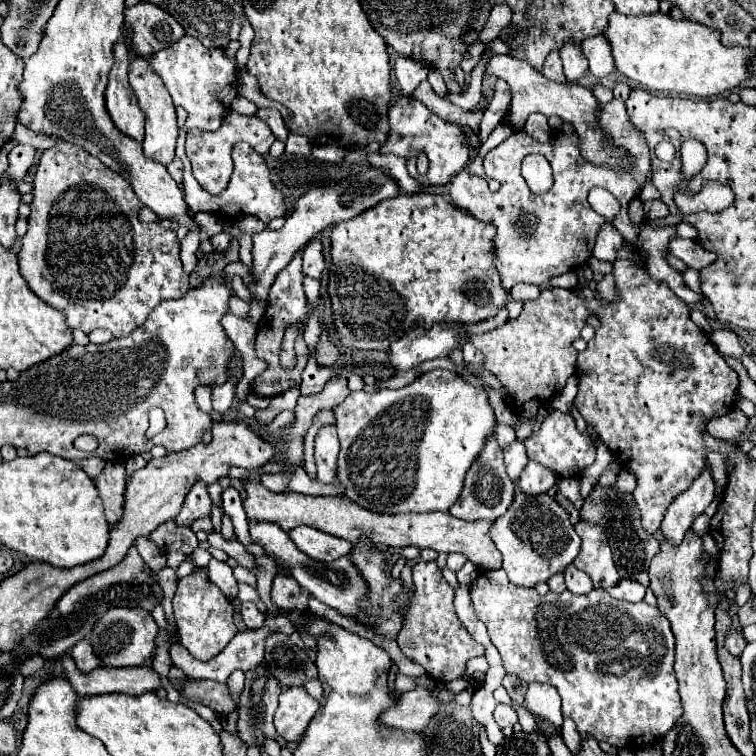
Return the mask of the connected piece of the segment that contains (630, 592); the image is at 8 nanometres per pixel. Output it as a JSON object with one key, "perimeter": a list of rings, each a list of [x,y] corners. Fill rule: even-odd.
{"perimeter":[[[622,579],[618,585],[608,589],[608,593],[614,599],[624,599],[624,601],[642,601],[644,599],[644,591],[646,591],[646,587],[638,585],[632,579]]]}

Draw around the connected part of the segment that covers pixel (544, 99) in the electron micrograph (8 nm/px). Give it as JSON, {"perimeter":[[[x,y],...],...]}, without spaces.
{"perimeter":[[[492,53],[492,57],[488,59],[486,73],[502,77],[504,81],[508,81],[508,85],[512,89],[512,111],[510,111],[510,117],[512,117],[512,127],[514,129],[522,129],[530,113],[558,113],[560,117],[568,119],[574,125],[574,129],[578,131],[578,135],[582,137],[582,143],[580,143],[582,149],[580,151],[582,151],[582,157],[586,161],[602,163],[602,165],[608,165],[608,167],[626,165],[624,153],[620,149],[612,149],[604,141],[604,131],[600,129],[600,125],[596,121],[598,101],[594,99],[590,89],[578,87],[578,85],[568,85],[568,83],[548,81],[540,71],[536,71],[534,67],[530,67],[522,59],[518,61],[512,55],[496,55],[496,53]]]}

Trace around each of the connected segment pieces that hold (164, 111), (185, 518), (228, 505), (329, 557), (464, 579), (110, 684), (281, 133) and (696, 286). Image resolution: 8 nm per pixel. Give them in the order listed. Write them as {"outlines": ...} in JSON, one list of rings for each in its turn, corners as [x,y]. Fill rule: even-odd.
{"outlines":[[[[124,25],[122,31],[124,31],[124,41],[126,41],[126,45],[128,45],[128,51],[130,51],[128,81],[130,81],[130,85],[132,85],[132,89],[134,89],[134,95],[136,95],[136,99],[138,99],[140,109],[144,111],[144,115],[146,116],[144,143],[142,143],[144,153],[146,153],[150,159],[154,159],[154,161],[158,161],[158,163],[162,163],[162,165],[168,165],[168,163],[174,159],[176,137],[178,137],[176,109],[174,109],[172,97],[170,97],[168,89],[164,87],[162,79],[152,71],[148,59],[140,57],[140,55],[134,51],[134,47],[130,45],[130,35],[132,35],[132,31],[130,31],[126,25]]],[[[194,483],[194,487],[186,495],[180,515],[176,517],[176,523],[178,525],[192,525],[192,521],[196,521],[200,517],[208,517],[210,509],[212,509],[212,501],[206,491],[206,483]]],[[[228,487],[224,493],[222,493],[222,507],[224,507],[224,513],[232,519],[232,525],[234,525],[234,535],[236,539],[248,547],[252,545],[254,541],[250,539],[250,533],[248,533],[248,523],[246,523],[246,513],[242,509],[242,501],[240,501],[240,495],[234,487]]],[[[306,525],[290,531],[290,539],[296,543],[300,551],[304,551],[308,557],[316,561],[334,561],[342,555],[348,555],[352,549],[350,541]]],[[[468,561],[468,563],[466,563],[466,565],[456,573],[458,581],[460,581],[460,583],[466,583],[466,585],[474,579],[474,575],[480,575],[480,571],[478,571],[470,561]]],[[[70,655],[62,657],[68,681],[74,685],[80,697],[106,695],[106,693],[124,693],[124,695],[142,695],[146,691],[158,691],[164,687],[160,675],[152,667],[96,667],[90,673],[82,673],[74,667]]],[[[258,109],[256,117],[260,117],[264,123],[268,123],[268,127],[272,129],[272,133],[274,133],[278,139],[286,139],[286,137],[288,137],[288,129],[286,129],[284,119],[282,119],[282,115],[278,113],[278,109]]],[[[686,269],[684,273],[682,273],[682,277],[684,279],[685,284],[691,288],[694,292],[700,293],[700,280],[699,280],[699,272],[694,269]]]]}

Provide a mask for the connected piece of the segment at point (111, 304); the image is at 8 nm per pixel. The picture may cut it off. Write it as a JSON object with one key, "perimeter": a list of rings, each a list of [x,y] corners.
{"perimeter":[[[58,143],[50,149],[46,149],[40,157],[38,169],[36,169],[36,179],[34,179],[34,201],[32,201],[32,213],[28,217],[28,231],[22,239],[22,249],[18,253],[18,261],[20,261],[20,273],[22,277],[28,281],[30,289],[48,305],[52,305],[54,309],[64,311],[66,315],[66,323],[70,329],[82,329],[86,335],[98,327],[112,331],[114,337],[126,337],[128,333],[132,333],[136,327],[140,327],[146,317],[150,315],[150,311],[154,311],[154,307],[164,301],[164,299],[180,299],[184,297],[184,293],[188,291],[188,273],[184,271],[182,261],[180,260],[180,243],[176,239],[176,231],[174,229],[164,229],[160,223],[142,223],[138,219],[140,209],[144,207],[142,201],[136,197],[132,185],[128,181],[124,181],[118,173],[110,171],[98,157],[90,155],[86,149],[72,145],[72,143]]]}

